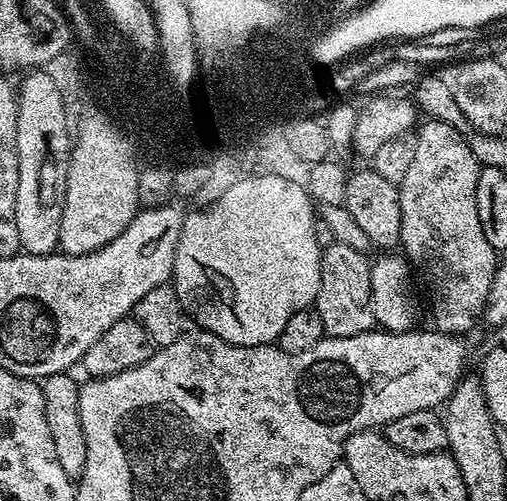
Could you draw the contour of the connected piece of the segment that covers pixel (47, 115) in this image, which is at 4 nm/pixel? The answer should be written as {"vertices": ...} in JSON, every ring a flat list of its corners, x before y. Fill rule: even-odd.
{"vertices":[[43,69,32,70,28,74,31,76,17,87,18,103,22,106,22,111,16,112,17,148,24,149,24,167,17,181,16,223,21,248,28,255,54,255,60,250,61,217,65,209,63,199,65,173,70,164,72,149,71,139,64,134,65,116,64,107,60,107,62,103,60,84,58,82,55,84,45,72,46,70]]}

